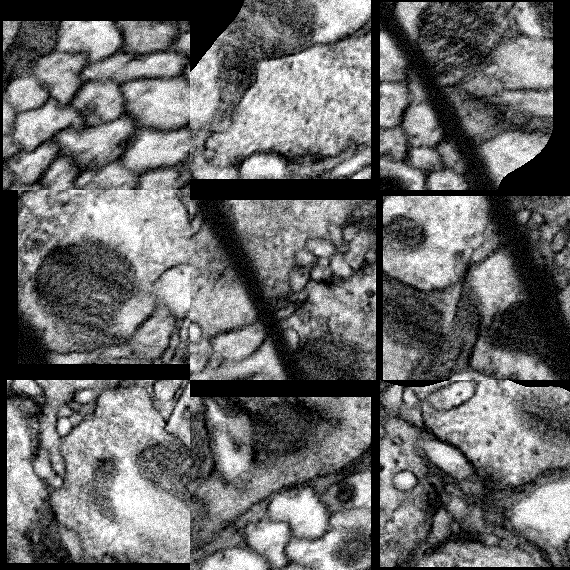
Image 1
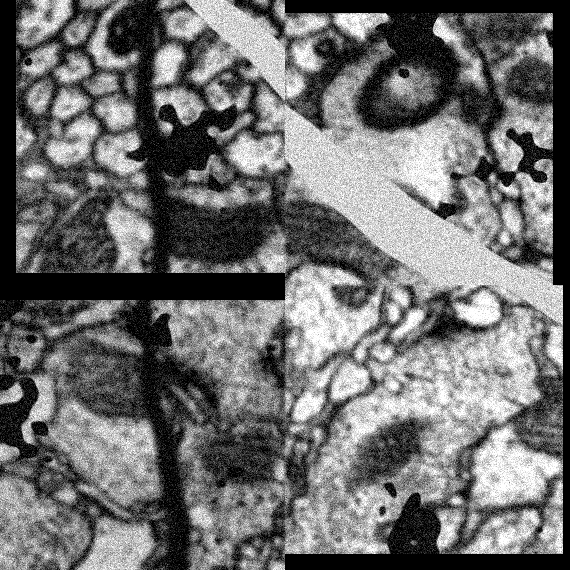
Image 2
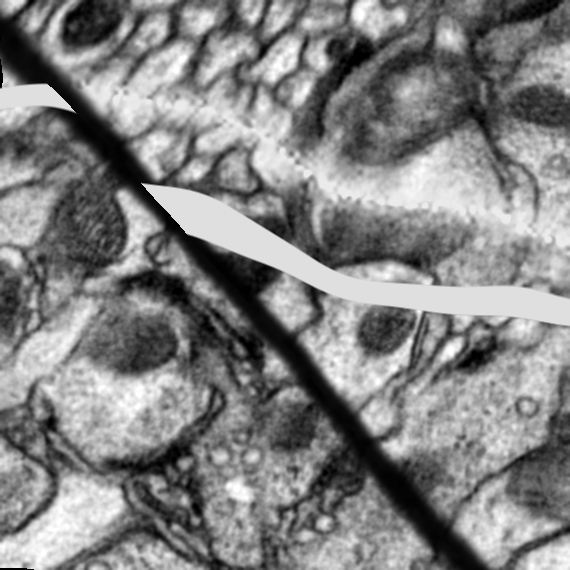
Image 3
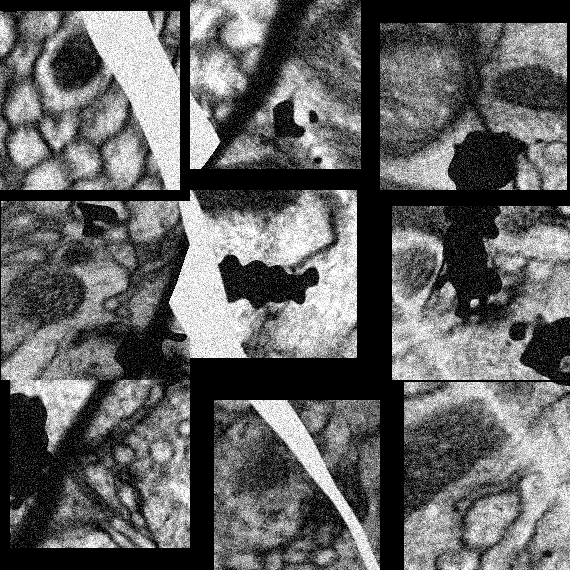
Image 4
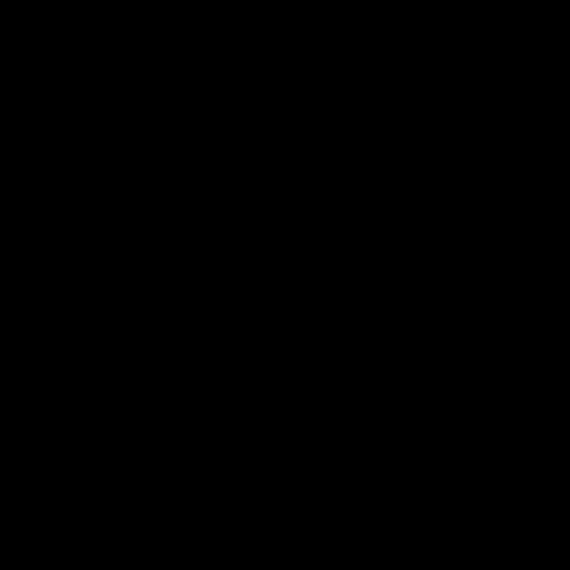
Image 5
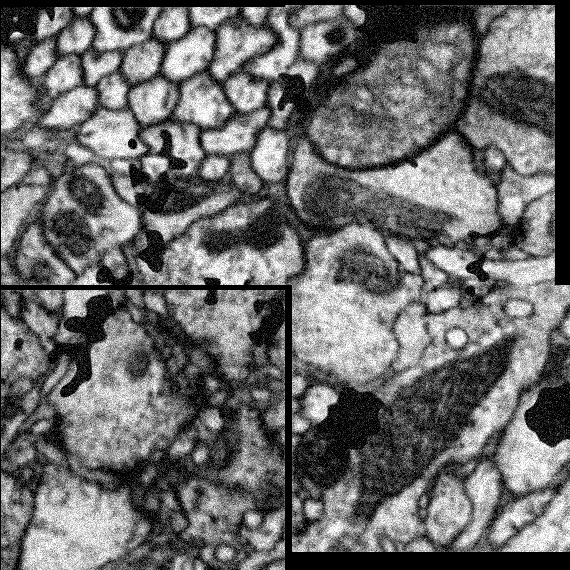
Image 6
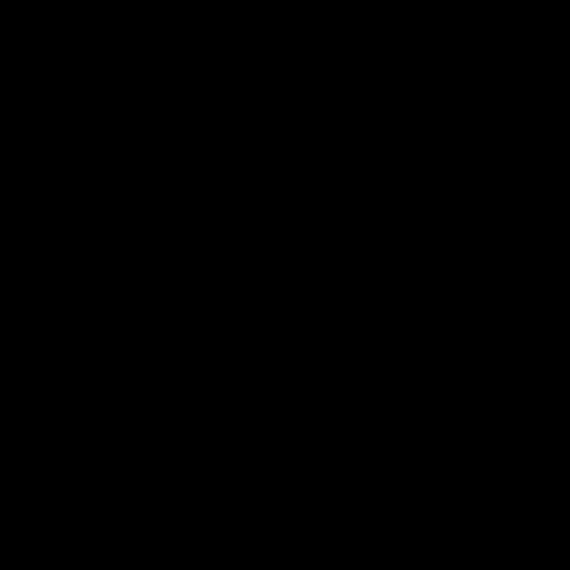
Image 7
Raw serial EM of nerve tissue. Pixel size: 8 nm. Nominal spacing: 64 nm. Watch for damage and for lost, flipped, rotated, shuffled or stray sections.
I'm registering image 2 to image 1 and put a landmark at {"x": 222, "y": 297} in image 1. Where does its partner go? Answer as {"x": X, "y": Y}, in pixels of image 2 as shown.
{"x": 383, "y": 422}

